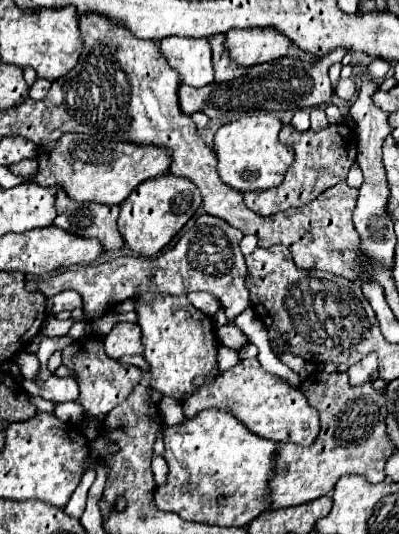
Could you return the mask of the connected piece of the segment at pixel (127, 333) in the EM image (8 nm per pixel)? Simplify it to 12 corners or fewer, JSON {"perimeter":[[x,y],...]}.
{"perimeter":[[119,323],[105,335],[105,353],[113,359],[141,355],[137,323]]}

